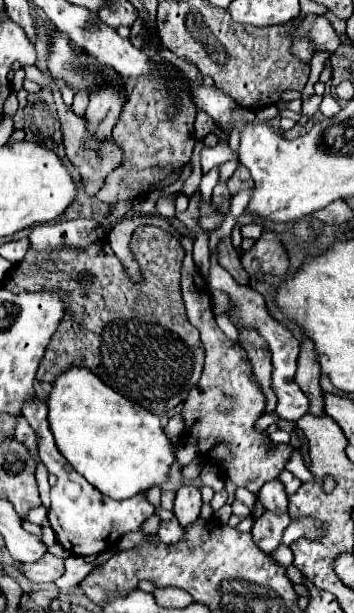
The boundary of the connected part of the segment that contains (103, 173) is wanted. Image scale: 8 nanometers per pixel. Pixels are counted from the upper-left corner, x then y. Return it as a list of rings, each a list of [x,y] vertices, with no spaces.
[[[59,89],[53,91],[53,97],[55,97],[55,105],[57,105],[57,113],[59,113],[59,121],[61,121],[65,153],[67,153],[69,161],[79,169],[81,183],[83,183],[83,187],[85,187],[85,193],[87,193],[89,197],[93,197],[93,195],[101,189],[105,177],[107,177],[115,167],[121,165],[121,149],[119,149],[117,145],[113,145],[111,141],[105,141],[105,143],[99,143],[99,145],[91,145],[85,119],[83,119],[83,117],[77,117],[77,115],[63,103]]]

